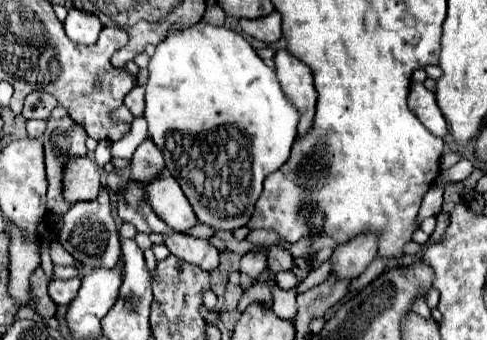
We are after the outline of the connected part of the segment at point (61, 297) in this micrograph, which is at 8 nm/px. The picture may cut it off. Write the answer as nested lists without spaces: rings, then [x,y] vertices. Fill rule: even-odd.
[[[79,277],[77,279],[67,279],[67,281],[53,279],[49,283],[49,295],[57,305],[69,305],[75,299],[79,287],[81,287],[81,279]]]

